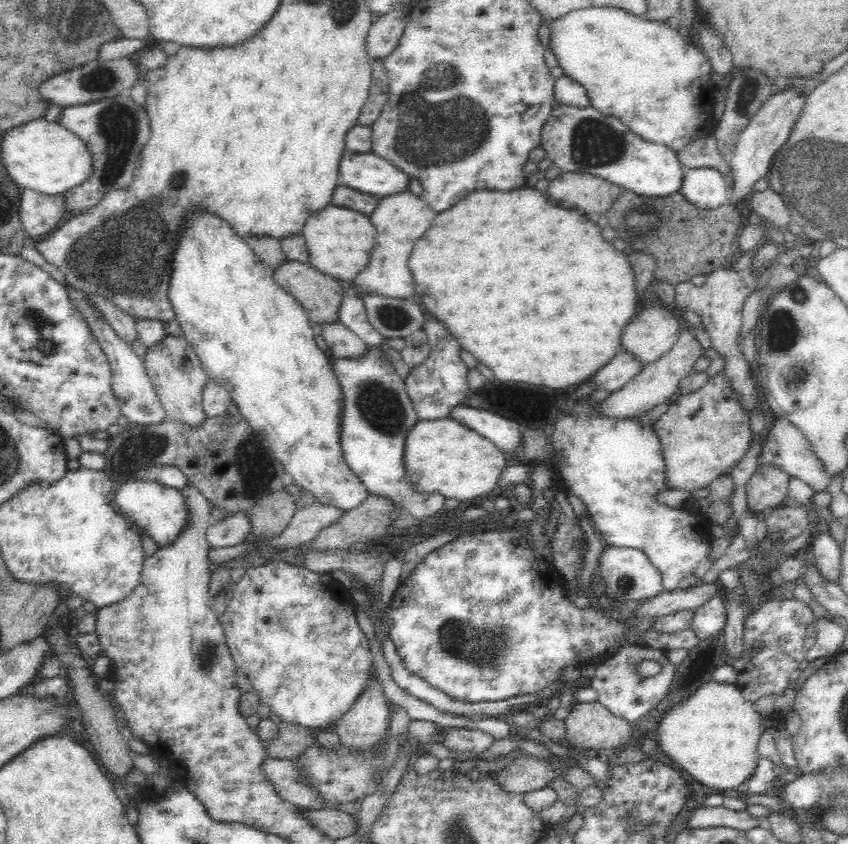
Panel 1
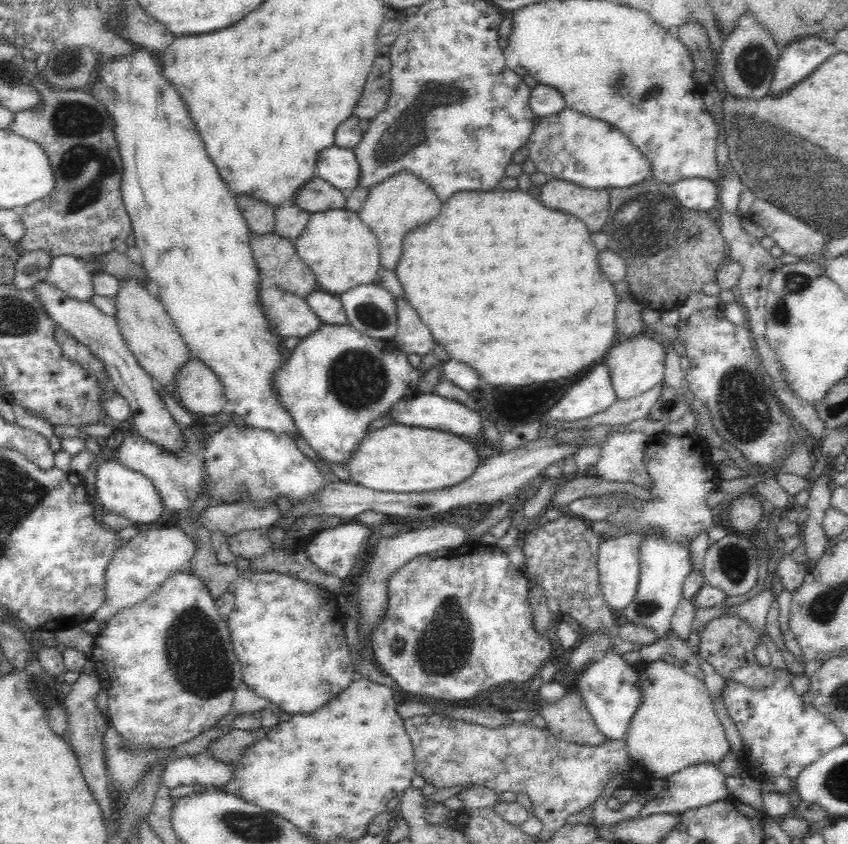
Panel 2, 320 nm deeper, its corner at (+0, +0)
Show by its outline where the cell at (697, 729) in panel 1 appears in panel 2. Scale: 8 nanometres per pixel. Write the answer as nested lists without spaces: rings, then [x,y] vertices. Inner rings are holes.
[[[663,658],[650,661],[639,675],[642,702],[628,724],[624,736],[629,755],[654,780],[666,778],[690,764],[718,764],[728,754],[728,741],[720,720],[714,713],[706,683],[690,675],[677,662]]]

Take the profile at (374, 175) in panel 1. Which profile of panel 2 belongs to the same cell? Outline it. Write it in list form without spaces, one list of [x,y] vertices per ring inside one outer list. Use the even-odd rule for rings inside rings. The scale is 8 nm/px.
[[[334,144],[321,150],[316,158],[316,171],[316,177],[347,193],[358,184],[358,161],[353,149]]]

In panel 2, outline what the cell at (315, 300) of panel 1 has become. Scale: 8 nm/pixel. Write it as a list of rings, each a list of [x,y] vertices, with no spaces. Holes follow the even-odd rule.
[[[250,232],[250,248],[254,261],[260,273],[260,280],[269,281],[278,285],[282,290],[287,290],[299,297],[306,298],[306,294],[319,290],[314,273],[296,252],[296,247],[290,238],[284,238],[280,234],[272,232],[270,234],[256,234]]]

